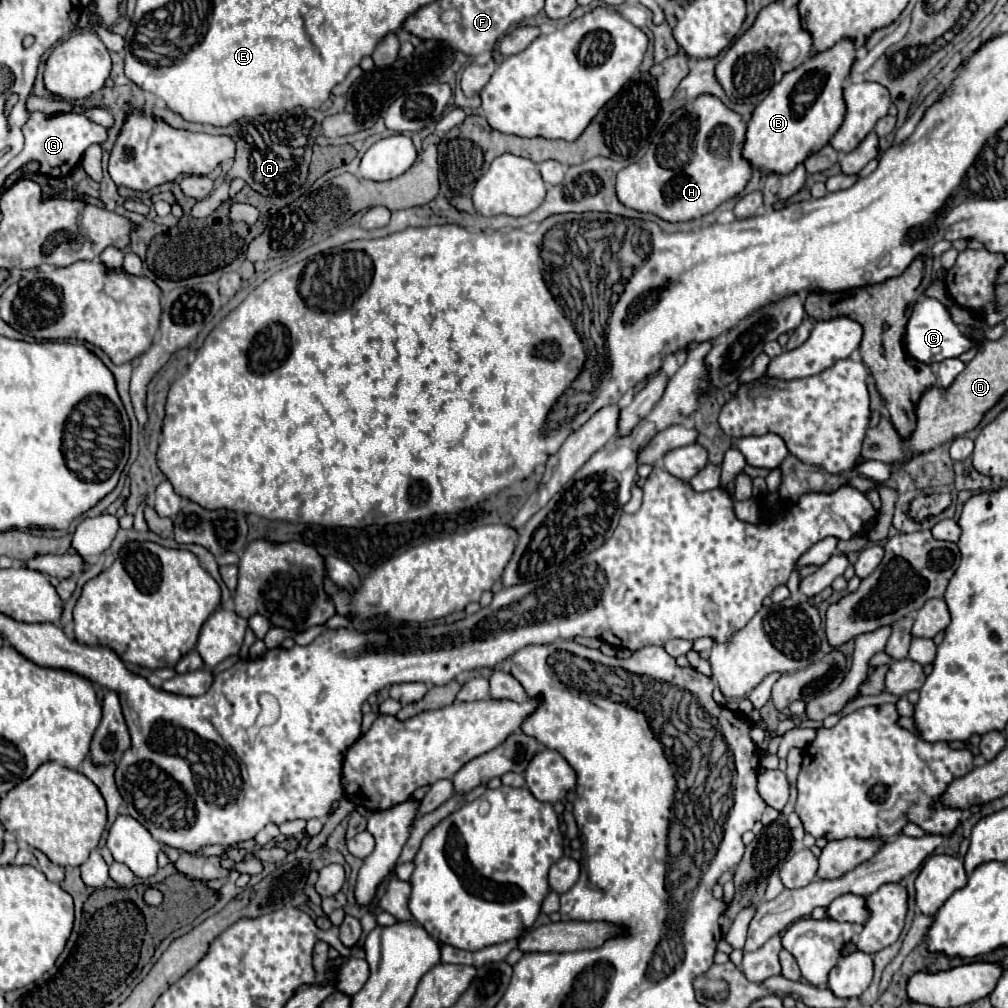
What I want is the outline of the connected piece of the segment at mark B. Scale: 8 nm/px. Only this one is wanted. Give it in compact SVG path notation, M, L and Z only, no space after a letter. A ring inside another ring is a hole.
M844 39L824 53L812 53L812 57L804 61L798 69L784 75L784 79L776 83L776 87L772 87L768 97L754 109L748 121L746 143L742 149L744 159L748 159L752 167L758 167L762 175L770 175L770 173L782 175L782 173L792 171L796 165L804 163L808 155L814 155L816 151L820 151L824 143L830 143L830 139L834 137L834 133L844 121L846 107L844 107L844 97L842 97L842 85L850 73L852 63L854 63L854 45L852 41Z

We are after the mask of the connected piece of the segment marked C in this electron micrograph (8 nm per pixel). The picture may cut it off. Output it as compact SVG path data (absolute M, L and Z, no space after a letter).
M926 297L924 301L914 305L908 325L906 325L904 341L906 341L908 353L920 363L932 363L932 361L940 363L944 359L954 359L954 357L960 357L962 353L970 351L970 347L972 347L972 341L968 337L964 337L962 329L950 319L950 313L946 311L946 307L940 301L930 299L930 297Z

